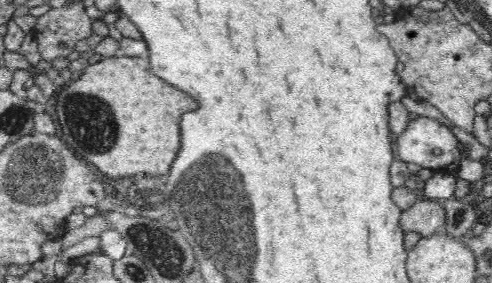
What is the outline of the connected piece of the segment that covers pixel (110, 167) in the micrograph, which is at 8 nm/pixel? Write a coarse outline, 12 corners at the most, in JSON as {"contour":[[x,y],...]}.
{"contour":[[147,57],[57,87],[58,138],[98,175],[167,172],[195,100]]}

